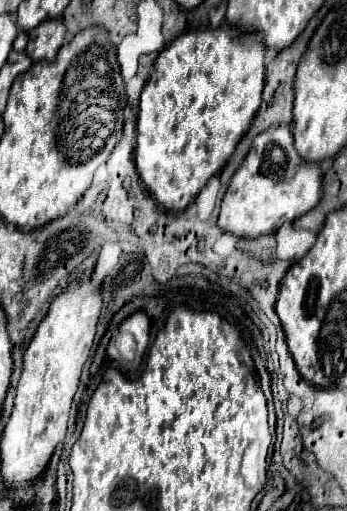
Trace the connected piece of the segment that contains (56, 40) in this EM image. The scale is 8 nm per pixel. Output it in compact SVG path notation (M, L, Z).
M62 18L46 20L30 32L30 40L26 52L32 60L52 60L56 50L62 46L66 34L66 26Z

